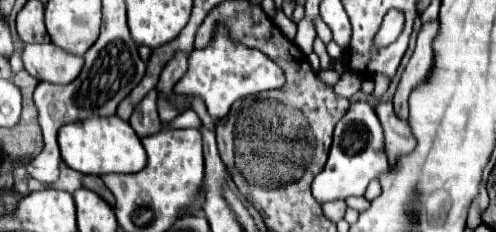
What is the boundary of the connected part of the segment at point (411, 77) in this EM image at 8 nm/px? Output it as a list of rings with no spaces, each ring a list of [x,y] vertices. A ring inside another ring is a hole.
[[[432,21],[432,23],[424,25],[422,31],[418,33],[414,55],[410,57],[410,61],[402,73],[402,79],[400,79],[396,95],[394,95],[394,111],[396,111],[398,119],[408,119],[408,95],[430,73],[430,67],[434,61],[432,39],[436,37],[436,31],[438,31],[438,21]]]

